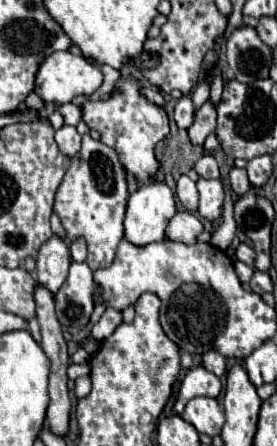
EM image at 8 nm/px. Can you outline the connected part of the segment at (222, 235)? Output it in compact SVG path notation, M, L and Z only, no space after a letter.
M224 185L225 200L223 205L222 221L220 226L212 233L210 244L225 251L232 243L237 225L234 219L234 203L231 191Z

